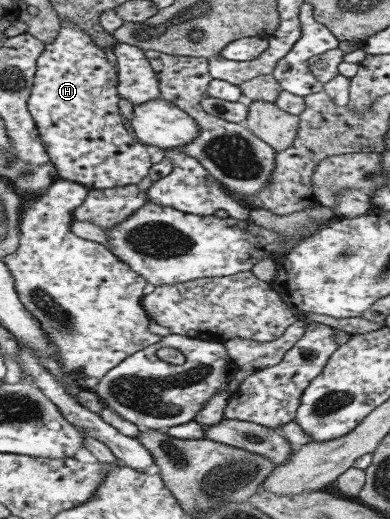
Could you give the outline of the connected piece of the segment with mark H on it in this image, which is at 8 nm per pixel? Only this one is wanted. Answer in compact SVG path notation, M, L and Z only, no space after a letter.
M61 19L61 26L58 36L55 41L45 43L43 54L39 56L36 64L36 72L34 77L34 84L32 85L32 92L28 99L28 110L35 120L37 129L39 130L41 139L45 144L47 153L52 159L52 164L56 167L56 175L59 178L75 181L75 183L84 185L88 190L90 189L107 189L118 188L119 186L138 184L145 176L148 175L151 169L151 151L152 149L146 144L139 142L131 133L129 126L119 114L119 97L118 93L118 68L111 65L107 60L105 50L99 47L78 25L68 19Z

